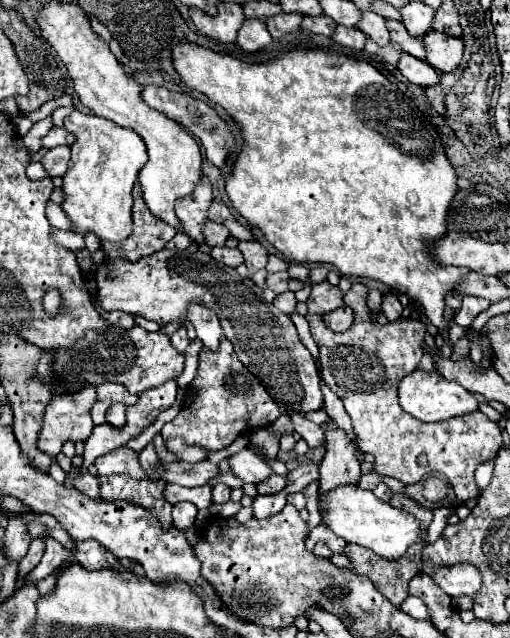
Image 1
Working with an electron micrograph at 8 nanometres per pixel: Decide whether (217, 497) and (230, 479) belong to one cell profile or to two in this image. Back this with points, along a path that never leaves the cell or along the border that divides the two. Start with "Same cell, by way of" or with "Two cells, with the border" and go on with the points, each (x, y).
Two cells, with the border (211, 488), (214, 487), (214, 485), (217, 485), (218, 483), (224, 483), (225, 485), (228, 485), (231, 488), (231, 490)

